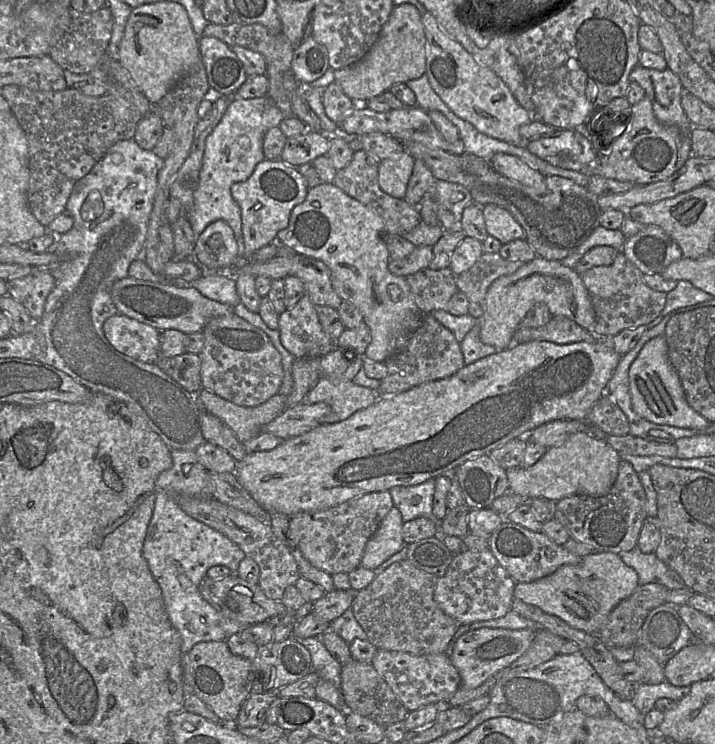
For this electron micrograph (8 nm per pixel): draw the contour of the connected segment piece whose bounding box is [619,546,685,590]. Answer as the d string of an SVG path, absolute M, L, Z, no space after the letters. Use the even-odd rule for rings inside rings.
M636 546L634 549L619 554L622 561L638 575L640 586L657 583L668 590L683 588L683 582L678 582L671 577L670 570L654 553L643 553Z

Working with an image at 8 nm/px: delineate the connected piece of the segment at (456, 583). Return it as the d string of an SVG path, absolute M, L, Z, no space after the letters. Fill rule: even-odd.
M465 550L455 554L446 572L438 577L434 601L445 614L462 625L493 620L505 616L511 609L515 584L490 550Z

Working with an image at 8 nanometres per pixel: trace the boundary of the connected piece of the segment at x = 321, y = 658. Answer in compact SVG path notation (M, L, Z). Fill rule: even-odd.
M310 637L298 640L311 655L311 670L314 670L320 678L341 686L342 665L331 655L320 637Z

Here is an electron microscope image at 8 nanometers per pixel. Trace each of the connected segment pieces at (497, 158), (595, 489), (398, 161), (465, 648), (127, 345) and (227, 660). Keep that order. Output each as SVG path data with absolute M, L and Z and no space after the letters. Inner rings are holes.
M497 153L491 158L490 164L496 172L534 189L538 194L544 194L547 190L545 176L516 156Z
M577 432L563 443L548 448L533 466L507 469L509 492L527 501L536 498L559 501L574 495L605 496L617 479L620 462L620 454L604 440L596 439L586 432Z
M406 150L381 160L378 169L380 188L392 197L404 198L414 161L415 158Z
M480 628L469 630L456 642L450 659L461 677L461 686L474 689L487 679L509 667L530 647L537 630L510 630L504 628Z
M115 314L103 324L109 343L120 353L136 360L155 363L160 355L161 331L122 314Z
M226 640L197 643L183 655L184 682L194 689L223 724L236 725L241 708L252 693L253 675L252 660L233 655Z

